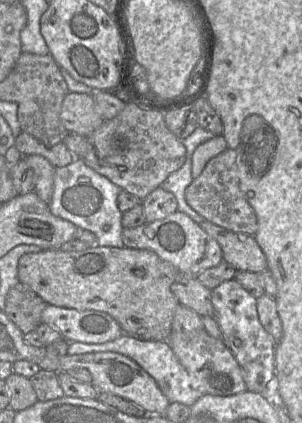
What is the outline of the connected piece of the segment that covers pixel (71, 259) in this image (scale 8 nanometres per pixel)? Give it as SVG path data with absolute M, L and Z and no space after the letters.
M95 246L82 251L44 249L26 253L18 261L19 281L49 305L105 312L117 321L123 334L146 341L167 341L172 332L173 317L179 302L171 291L171 285L179 273L172 264L161 259L155 252L128 247Z

